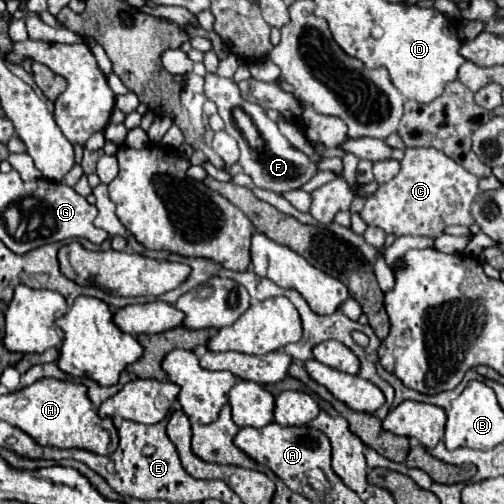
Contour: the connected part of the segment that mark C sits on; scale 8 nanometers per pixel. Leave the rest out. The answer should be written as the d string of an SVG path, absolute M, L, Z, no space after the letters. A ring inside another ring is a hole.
M405 148L399 174L381 184L379 190L365 200L365 208L359 216L367 226L377 226L397 238L405 234L437 238L447 226L471 226L475 222L471 204L479 192L477 182L477 176L435 148Z

